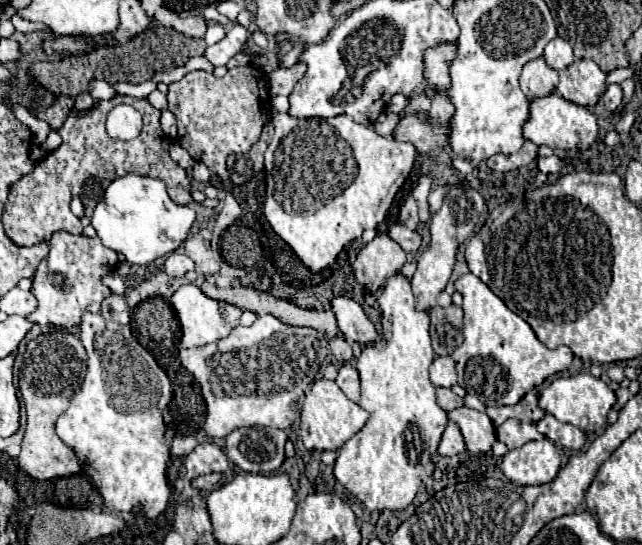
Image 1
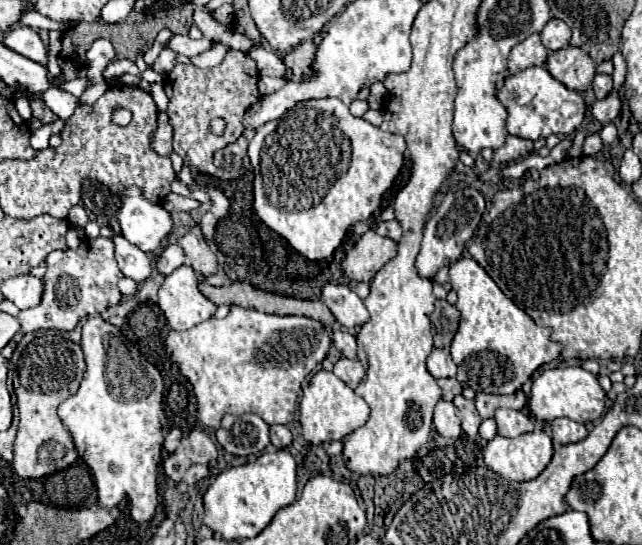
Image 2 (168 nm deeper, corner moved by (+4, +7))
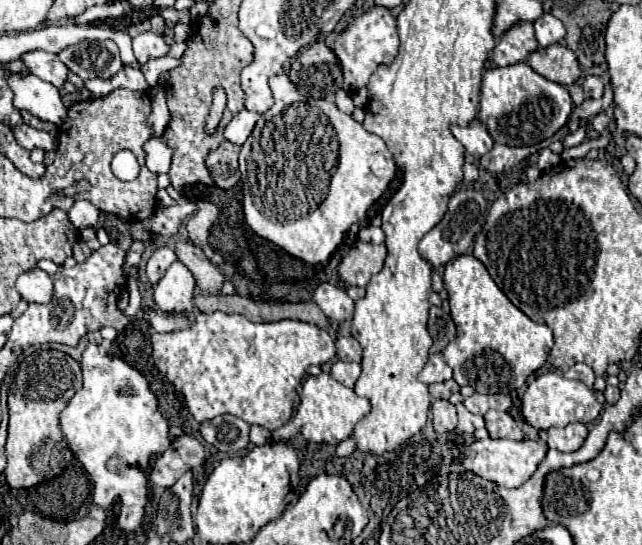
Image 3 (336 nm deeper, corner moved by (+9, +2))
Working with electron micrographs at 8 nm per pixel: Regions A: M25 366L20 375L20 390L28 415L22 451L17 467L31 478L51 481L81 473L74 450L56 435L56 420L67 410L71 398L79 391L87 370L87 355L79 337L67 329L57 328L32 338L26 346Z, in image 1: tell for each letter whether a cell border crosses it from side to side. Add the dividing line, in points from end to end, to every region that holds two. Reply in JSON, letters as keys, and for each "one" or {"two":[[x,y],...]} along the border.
{"A":"one"}

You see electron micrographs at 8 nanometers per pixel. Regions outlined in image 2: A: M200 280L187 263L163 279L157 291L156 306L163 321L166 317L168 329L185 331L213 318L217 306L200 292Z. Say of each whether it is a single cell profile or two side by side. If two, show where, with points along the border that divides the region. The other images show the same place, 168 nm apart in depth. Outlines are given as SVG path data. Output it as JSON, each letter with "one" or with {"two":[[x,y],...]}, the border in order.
{"A":"one"}

